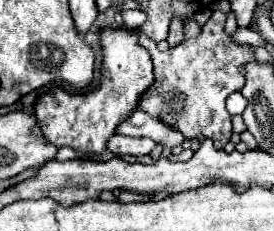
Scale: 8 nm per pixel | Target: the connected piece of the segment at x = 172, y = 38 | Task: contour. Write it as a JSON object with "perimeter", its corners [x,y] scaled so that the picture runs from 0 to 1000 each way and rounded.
{"perimeter":[[[639,78],[617,113],[617,156],[609,156],[617,199],[646,199],[668,182],[668,95],[653,78]]]}

